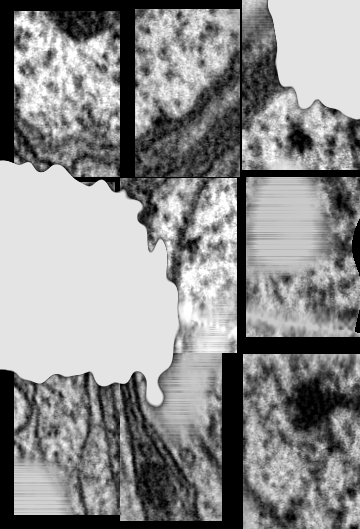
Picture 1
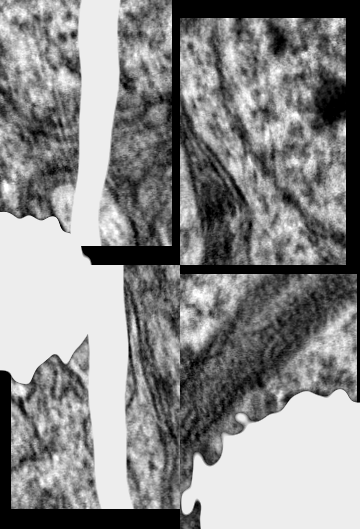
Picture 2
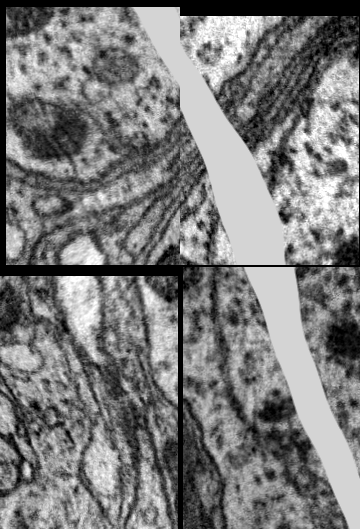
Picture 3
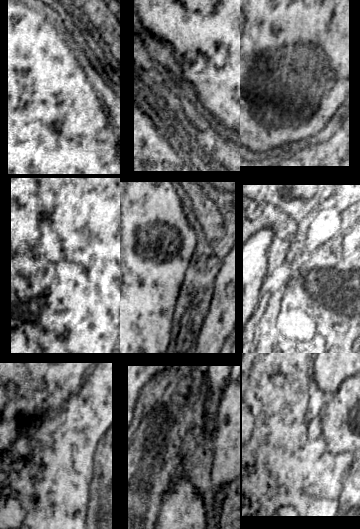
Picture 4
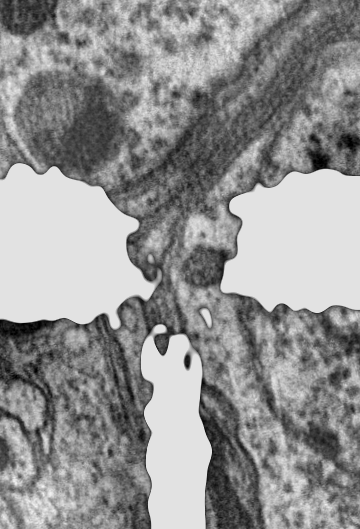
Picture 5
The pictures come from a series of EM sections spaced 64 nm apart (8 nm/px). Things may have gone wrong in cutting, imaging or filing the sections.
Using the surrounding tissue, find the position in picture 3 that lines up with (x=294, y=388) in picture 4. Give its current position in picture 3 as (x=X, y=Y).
(x=39, y=432)

